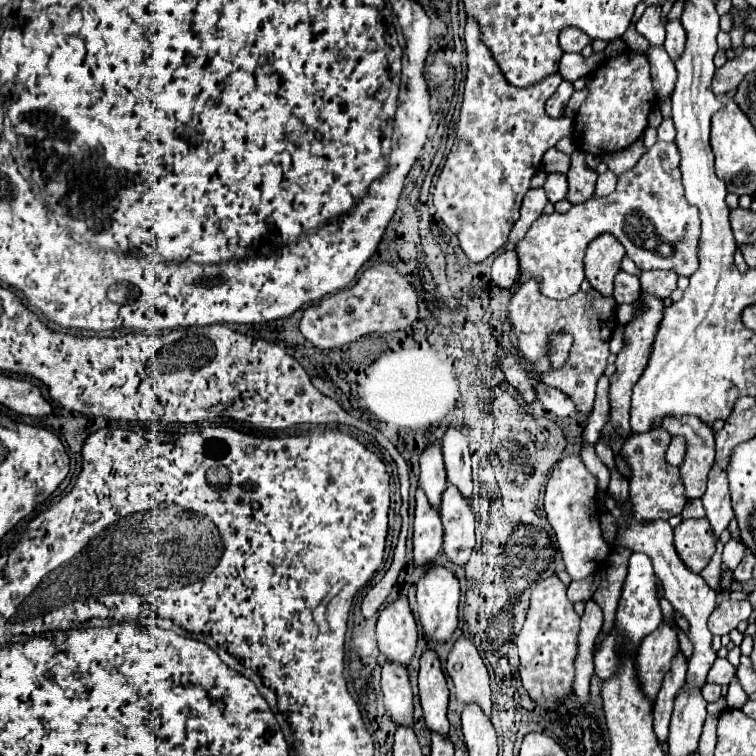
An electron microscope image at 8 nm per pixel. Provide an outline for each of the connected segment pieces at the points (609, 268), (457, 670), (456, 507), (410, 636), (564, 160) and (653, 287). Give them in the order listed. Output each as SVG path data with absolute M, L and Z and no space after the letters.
M598 236L586 248L586 278L592 288L602 296L612 296L614 276L620 270L620 260L624 256L624 246L614 236Z
M462 632L454 642L446 672L454 682L456 696L462 704L476 702L484 712L490 714L490 686L488 686L488 670L482 662L474 642Z
M452 484L442 494L440 516L444 524L444 552L452 562L464 566L474 548L474 514L470 502Z
M400 594L398 600L388 604L380 612L376 636L380 652L384 652L386 658L398 660L402 664L410 662L416 648L418 632L416 632L416 620L408 606L408 598L404 594Z
M550 148L546 154L544 154L544 160L542 160L542 164L544 164L544 170L548 172L548 174L566 174L568 172L568 168L570 168L570 156L568 154L562 154L560 150L556 150L556 148Z
M650 270L640 274L642 288L660 298L668 298L676 290L676 280L678 276L672 270Z

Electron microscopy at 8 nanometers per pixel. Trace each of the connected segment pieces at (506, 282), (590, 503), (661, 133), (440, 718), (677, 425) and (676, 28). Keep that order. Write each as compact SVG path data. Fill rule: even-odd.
M506 250L500 256L496 256L492 264L492 282L498 288L510 290L518 280L518 264L516 264L516 252Z
M566 456L562 458L546 484L546 496L544 496L544 510L546 518L558 538L562 560L566 564L566 572L572 576L572 580L582 580L588 574L596 572L600 564L610 554L610 546L604 542L600 524L598 524L598 508L596 508L596 490L598 482L596 476L592 476L586 466L582 464L580 456Z
M664 118L662 124L658 126L658 140L666 140L666 142L674 142L676 130L674 130L674 122L672 118Z
M424 650L420 656L420 704L424 710L424 720L432 732L448 734L448 686L444 672L440 668L438 654L434 650Z
M666 416L660 426L672 436L684 436L688 440L680 474L686 486L686 496L702 498L714 460L714 430L698 416Z
M680 20L666 22L664 48L666 48L666 52L668 52L668 56L670 56L672 60L676 60L676 56L680 56L680 52L682 52L682 48L684 48L684 28L682 28Z

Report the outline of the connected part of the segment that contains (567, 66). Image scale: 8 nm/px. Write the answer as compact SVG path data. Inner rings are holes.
M594 52L590 58L584 58L582 54L564 54L558 64L558 74L564 76L564 80L574 82L574 80L594 72L598 68L598 64L602 62L602 58L604 58L604 54L598 54L598 52Z

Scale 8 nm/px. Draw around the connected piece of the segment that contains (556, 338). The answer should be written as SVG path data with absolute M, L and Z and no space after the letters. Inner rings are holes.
M554 332L548 336L548 360L552 368L562 368L566 356L572 348L572 334L568 332Z

